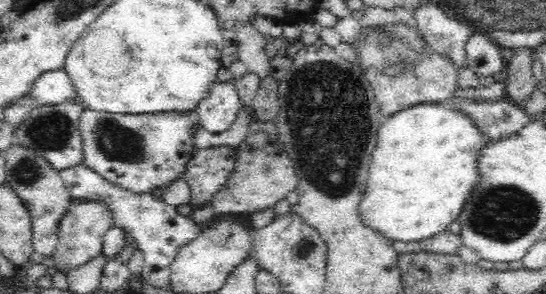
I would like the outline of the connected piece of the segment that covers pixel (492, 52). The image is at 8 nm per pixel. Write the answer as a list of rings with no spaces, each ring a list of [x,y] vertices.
[[[472,34],[464,46],[464,64],[478,76],[491,76],[501,72],[505,62],[500,47],[483,34]]]

